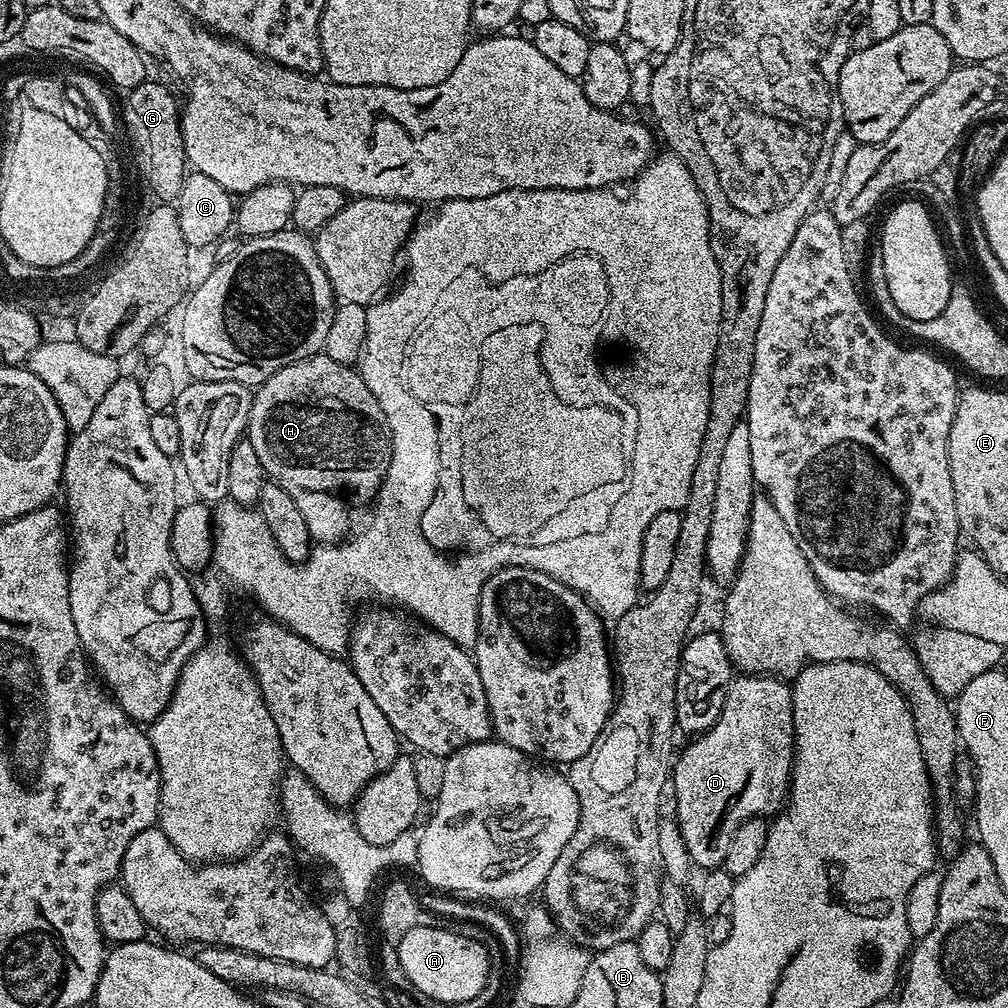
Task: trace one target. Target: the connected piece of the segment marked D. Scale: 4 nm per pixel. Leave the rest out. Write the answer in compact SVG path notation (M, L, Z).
M759 674L737 675L730 687L728 687L726 706L722 710L718 722L714 724L709 732L703 732L703 734L695 737L689 744L692 745L681 756L679 753L678 759L675 761L670 773L670 788L671 791L676 791L676 810L674 810L674 817L680 825L681 836L684 839L686 850L689 852L689 858L692 860L693 865L697 869L700 868L700 870L711 870L723 865L726 854L730 850L730 842L734 839L734 830L738 830L738 826L742 826L742 822L746 822L755 816L771 817L773 814L779 813L786 803L788 785L792 783L792 757L796 754L791 687L785 681L774 676L762 676Z

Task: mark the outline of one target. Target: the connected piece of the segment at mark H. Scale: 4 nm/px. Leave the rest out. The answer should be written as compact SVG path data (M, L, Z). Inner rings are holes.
M323 354L302 358L302 362L294 362L290 366L282 366L282 370L278 370L278 374L266 378L266 382L255 389L246 439L254 446L258 459L262 461L265 477L278 486L282 486L282 490L286 490L286 494L290 494L290 498L294 498L294 503L298 506L302 518L306 518L306 530L311 534L313 541L320 544L338 544L349 535L348 527L352 524L352 499L356 496L358 503L371 505L380 492L380 487L392 461L392 432L382 414L382 406L378 402L378 398L374 398L374 394L370 394L370 386L366 386L366 382L360 377L359 371L355 367L334 362L334 358Z

